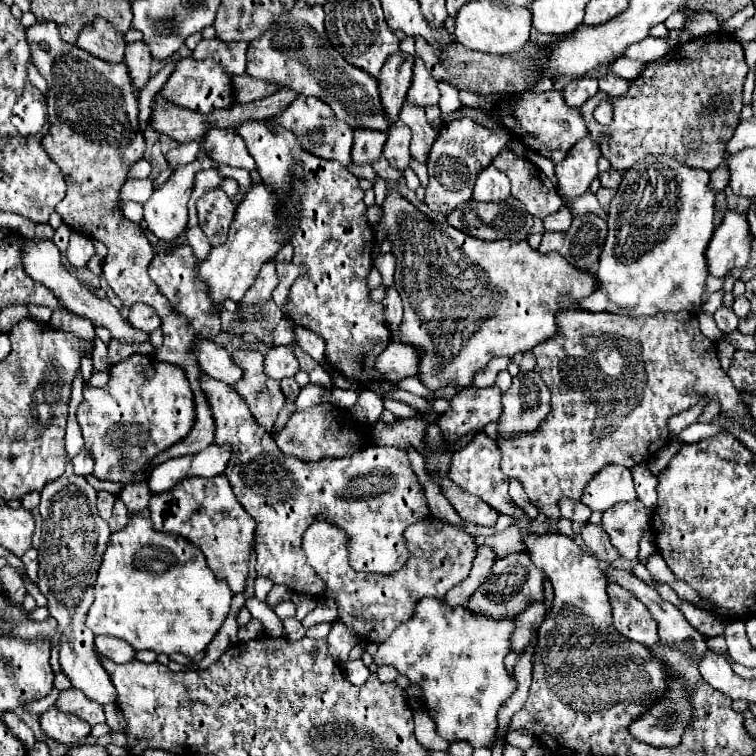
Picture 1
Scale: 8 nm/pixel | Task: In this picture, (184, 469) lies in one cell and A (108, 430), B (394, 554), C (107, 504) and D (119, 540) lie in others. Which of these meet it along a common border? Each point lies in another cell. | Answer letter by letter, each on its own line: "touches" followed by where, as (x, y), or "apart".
A: touches (148, 473)
B: touches (231, 453)
C: apart
D: apart

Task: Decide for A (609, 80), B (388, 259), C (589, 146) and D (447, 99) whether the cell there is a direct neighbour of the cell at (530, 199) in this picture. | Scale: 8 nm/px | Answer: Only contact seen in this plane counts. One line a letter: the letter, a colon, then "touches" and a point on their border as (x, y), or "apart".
A: apart
B: apart
C: touches (559, 196)
D: apart

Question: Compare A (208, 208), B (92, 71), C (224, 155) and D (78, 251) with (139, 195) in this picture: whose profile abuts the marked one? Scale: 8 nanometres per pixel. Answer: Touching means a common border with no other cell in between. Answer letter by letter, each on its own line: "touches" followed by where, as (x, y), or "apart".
A: apart
B: touches (120, 190)
C: apart
D: apart

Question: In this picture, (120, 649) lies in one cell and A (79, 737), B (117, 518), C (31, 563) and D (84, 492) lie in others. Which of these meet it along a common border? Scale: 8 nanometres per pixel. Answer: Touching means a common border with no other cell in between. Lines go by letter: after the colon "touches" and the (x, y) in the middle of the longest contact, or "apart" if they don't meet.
A: apart
B: apart
C: apart
D: touches (96, 648)

